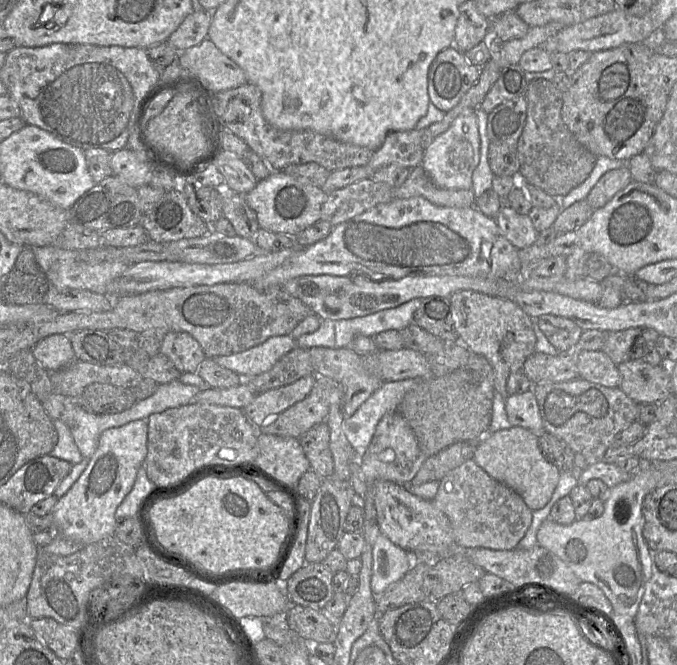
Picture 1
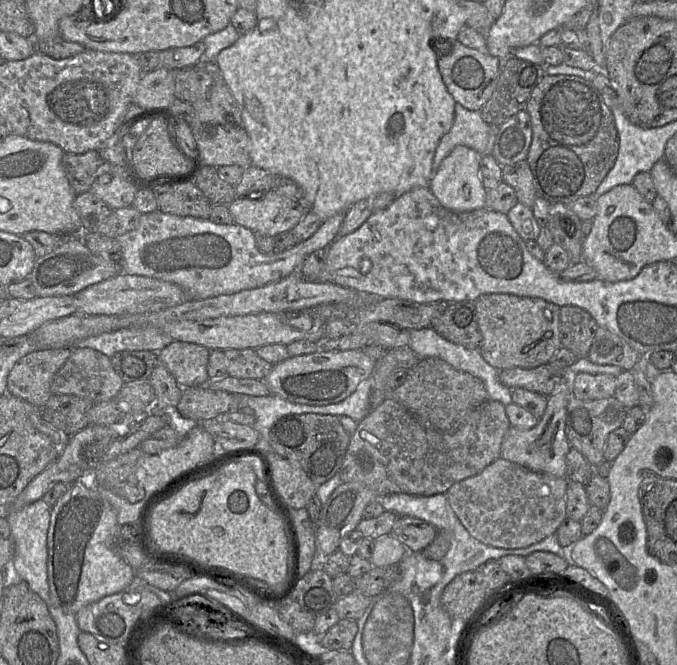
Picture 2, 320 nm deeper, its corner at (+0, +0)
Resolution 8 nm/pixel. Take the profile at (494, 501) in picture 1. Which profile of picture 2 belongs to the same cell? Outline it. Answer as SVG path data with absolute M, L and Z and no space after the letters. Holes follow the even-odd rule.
M498 458L479 474L453 484L445 493L447 501L469 534L481 543L504 549L526 548L556 533L566 515L566 489L569 480L531 471Z

